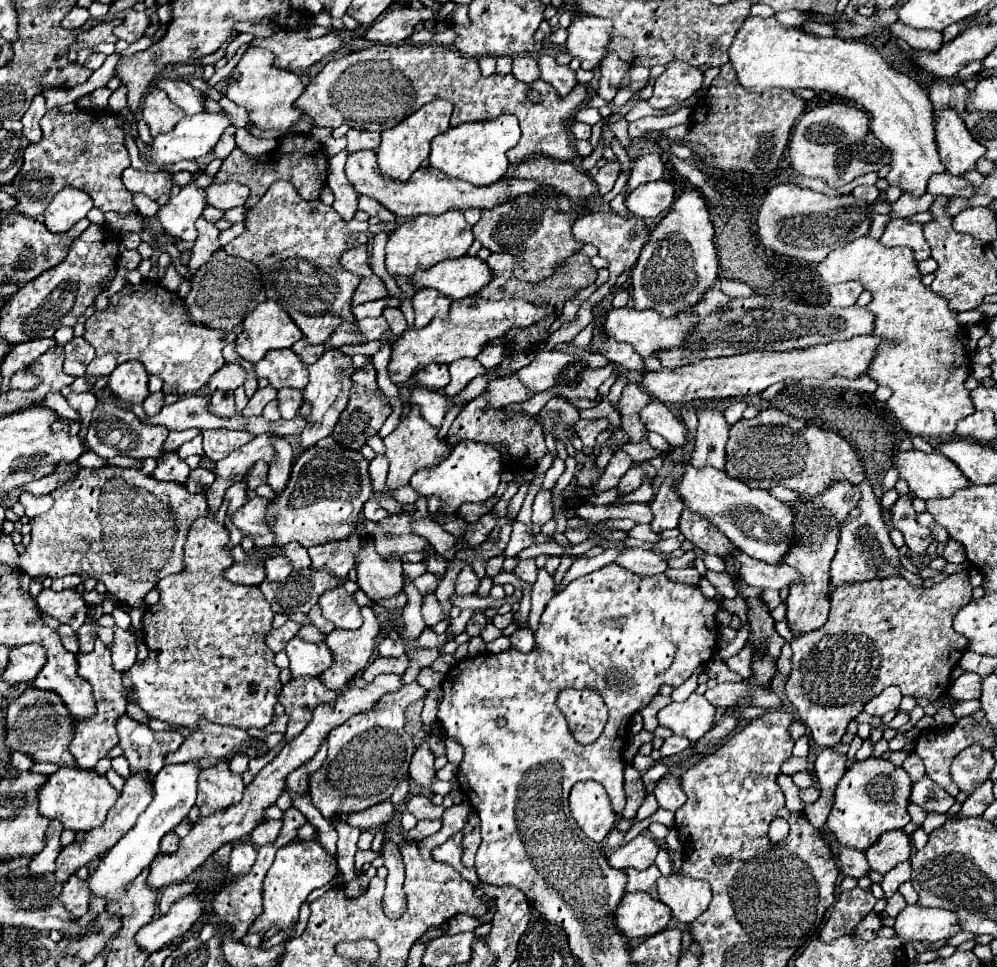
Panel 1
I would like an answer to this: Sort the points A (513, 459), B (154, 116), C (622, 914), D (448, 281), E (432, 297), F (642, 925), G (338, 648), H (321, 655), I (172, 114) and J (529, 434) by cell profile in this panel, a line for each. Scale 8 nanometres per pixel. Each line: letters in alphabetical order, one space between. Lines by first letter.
A J
B I
C F
D
E
G
H

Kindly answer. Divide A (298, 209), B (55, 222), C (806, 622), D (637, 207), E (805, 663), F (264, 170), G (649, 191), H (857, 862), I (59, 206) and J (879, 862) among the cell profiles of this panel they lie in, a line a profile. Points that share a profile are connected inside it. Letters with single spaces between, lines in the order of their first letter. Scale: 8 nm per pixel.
A
B I
C
D G
E
F
H
J

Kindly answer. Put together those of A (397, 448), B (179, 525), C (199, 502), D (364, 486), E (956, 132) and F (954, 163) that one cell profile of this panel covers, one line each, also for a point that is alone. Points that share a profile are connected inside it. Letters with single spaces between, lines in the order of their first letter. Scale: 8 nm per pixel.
A
B C
D
E F

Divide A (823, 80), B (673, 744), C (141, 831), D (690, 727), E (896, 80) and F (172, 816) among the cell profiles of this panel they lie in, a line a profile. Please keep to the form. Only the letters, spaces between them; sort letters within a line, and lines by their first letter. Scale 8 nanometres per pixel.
A E
B
C F
D

